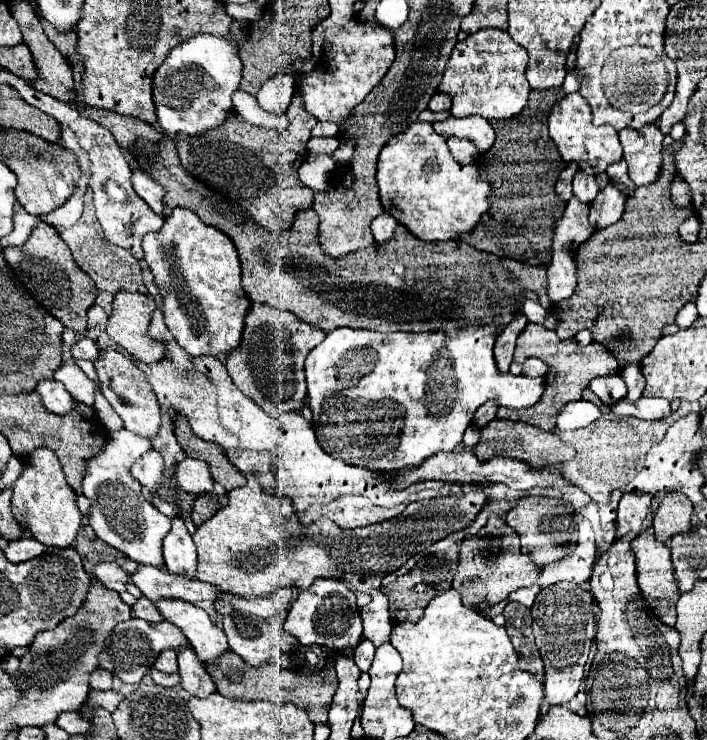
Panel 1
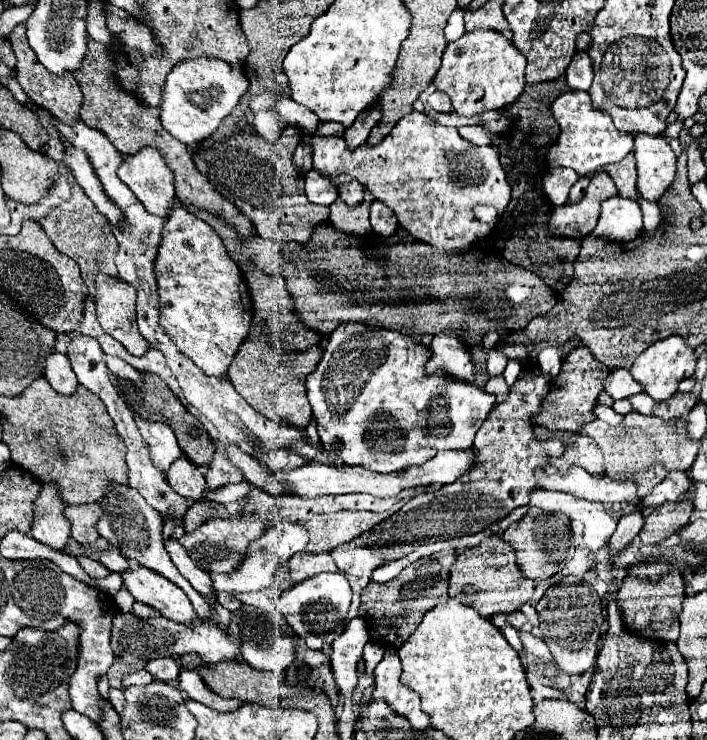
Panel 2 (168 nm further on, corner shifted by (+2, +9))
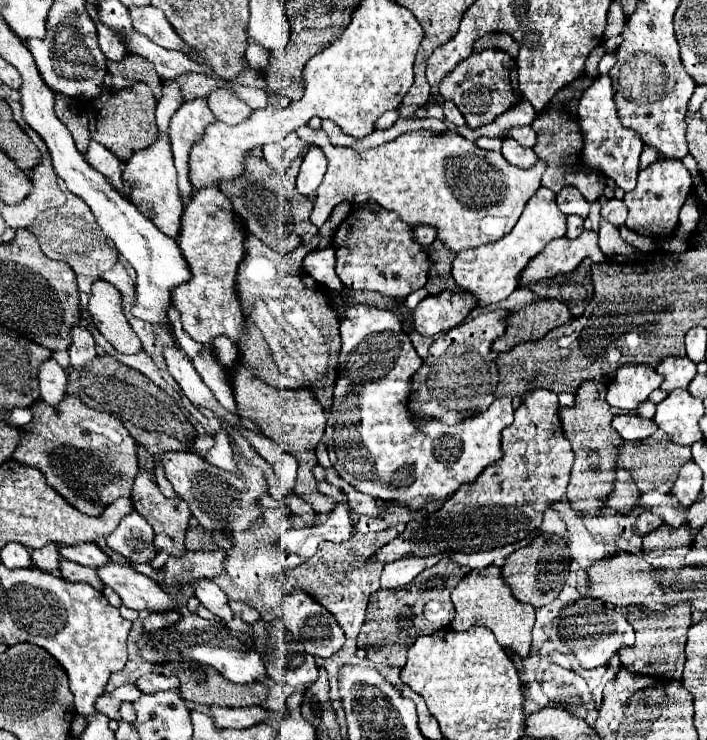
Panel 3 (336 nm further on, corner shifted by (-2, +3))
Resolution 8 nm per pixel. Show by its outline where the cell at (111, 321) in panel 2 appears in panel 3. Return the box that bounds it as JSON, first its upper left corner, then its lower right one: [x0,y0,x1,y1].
[88,280,140,354]

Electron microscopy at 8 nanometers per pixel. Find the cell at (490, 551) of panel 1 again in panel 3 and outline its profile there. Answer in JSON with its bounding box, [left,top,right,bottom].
[450,566,536,658]

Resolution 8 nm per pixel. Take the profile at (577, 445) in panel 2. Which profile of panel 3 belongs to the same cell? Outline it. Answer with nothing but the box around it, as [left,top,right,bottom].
[606,468,642,516]

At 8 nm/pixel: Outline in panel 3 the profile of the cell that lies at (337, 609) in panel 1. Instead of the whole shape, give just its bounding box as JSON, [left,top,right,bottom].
[282,592,344,658]

